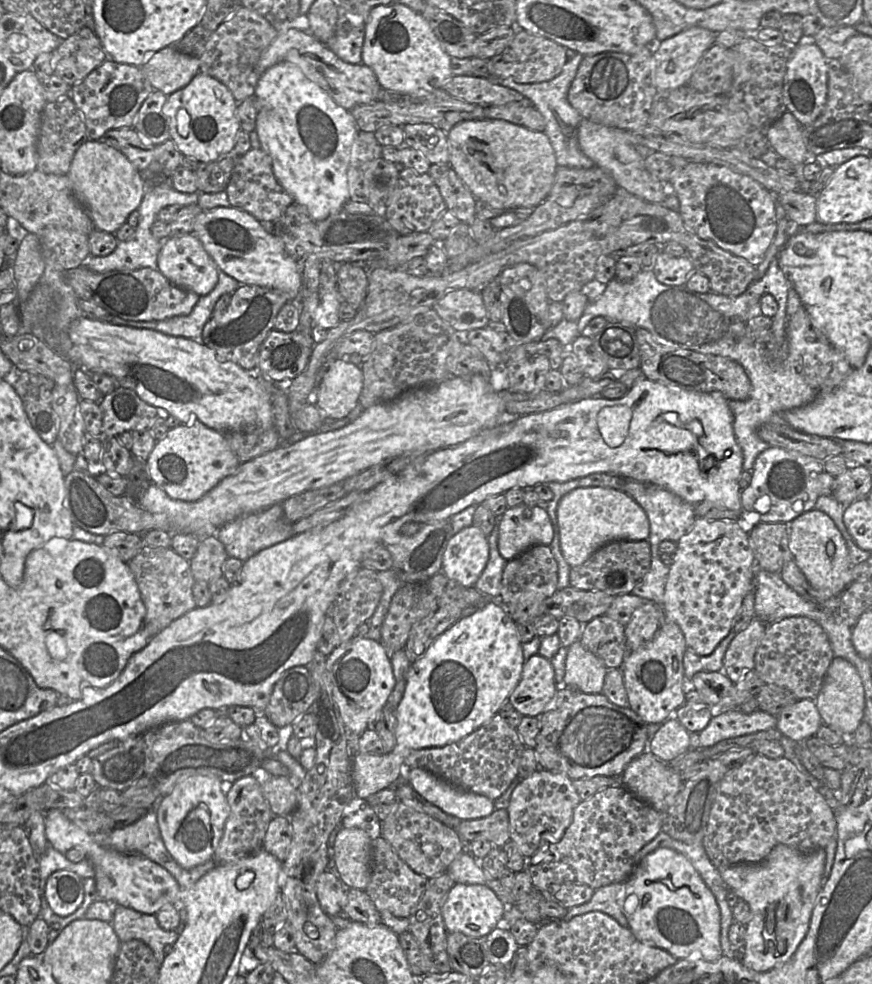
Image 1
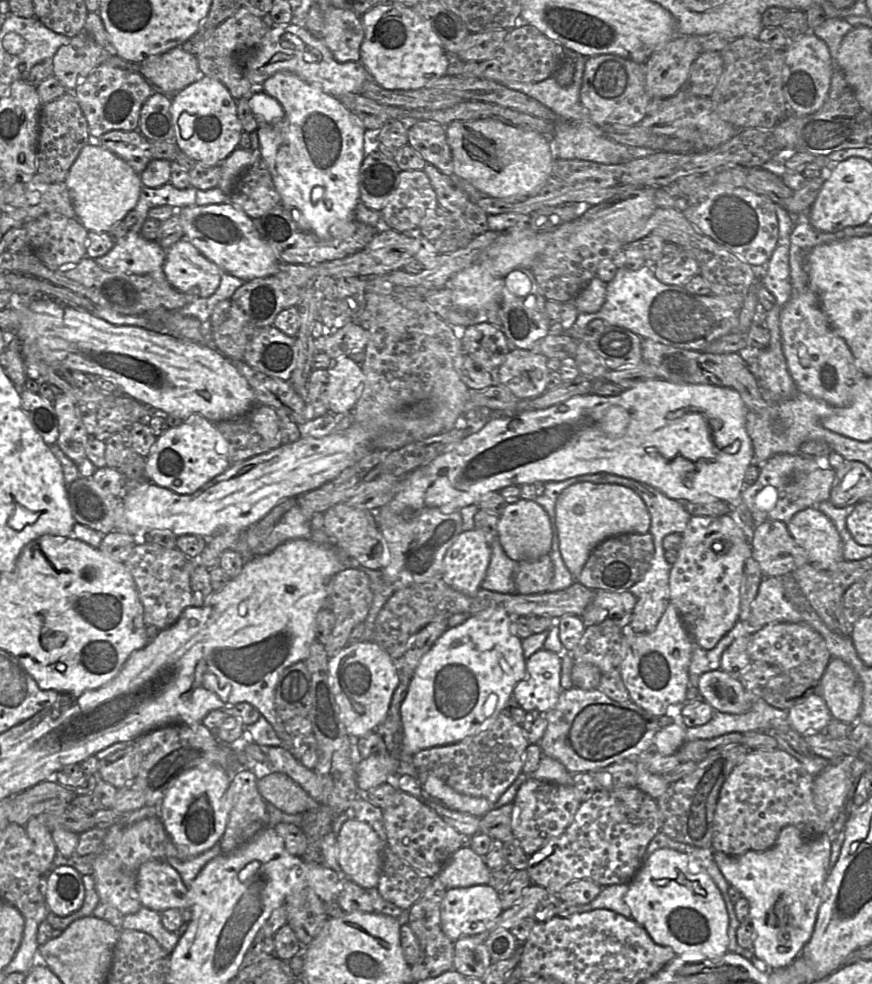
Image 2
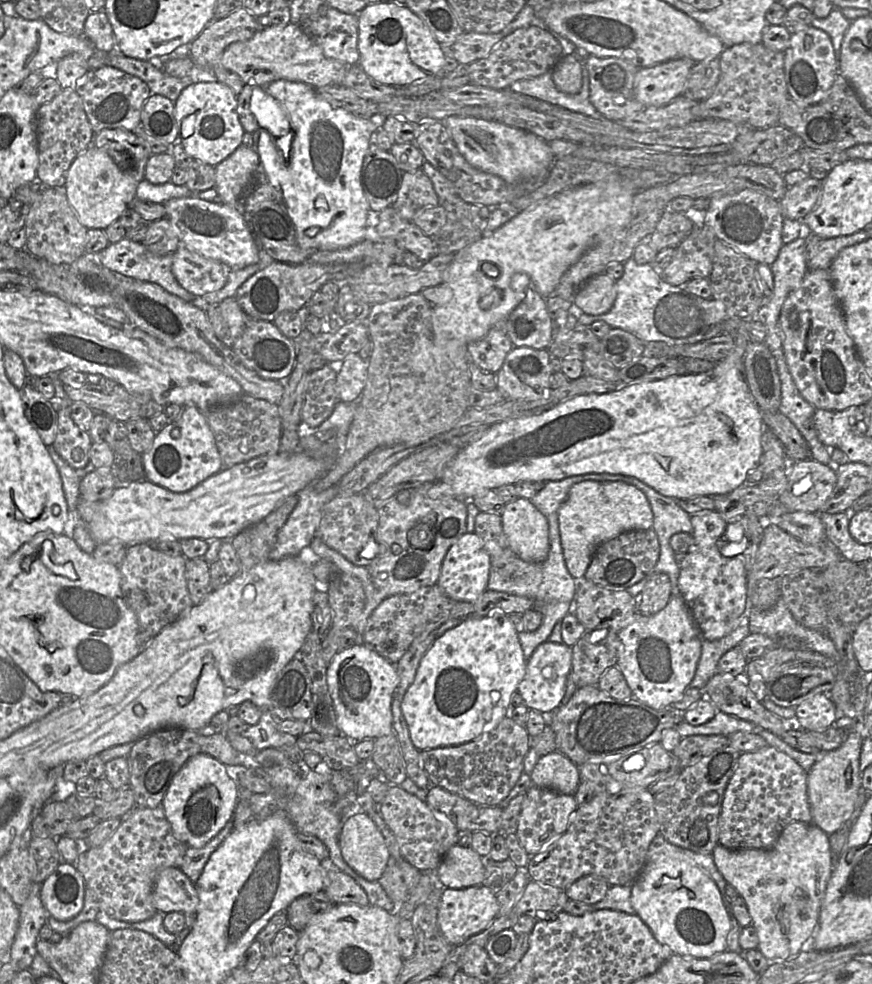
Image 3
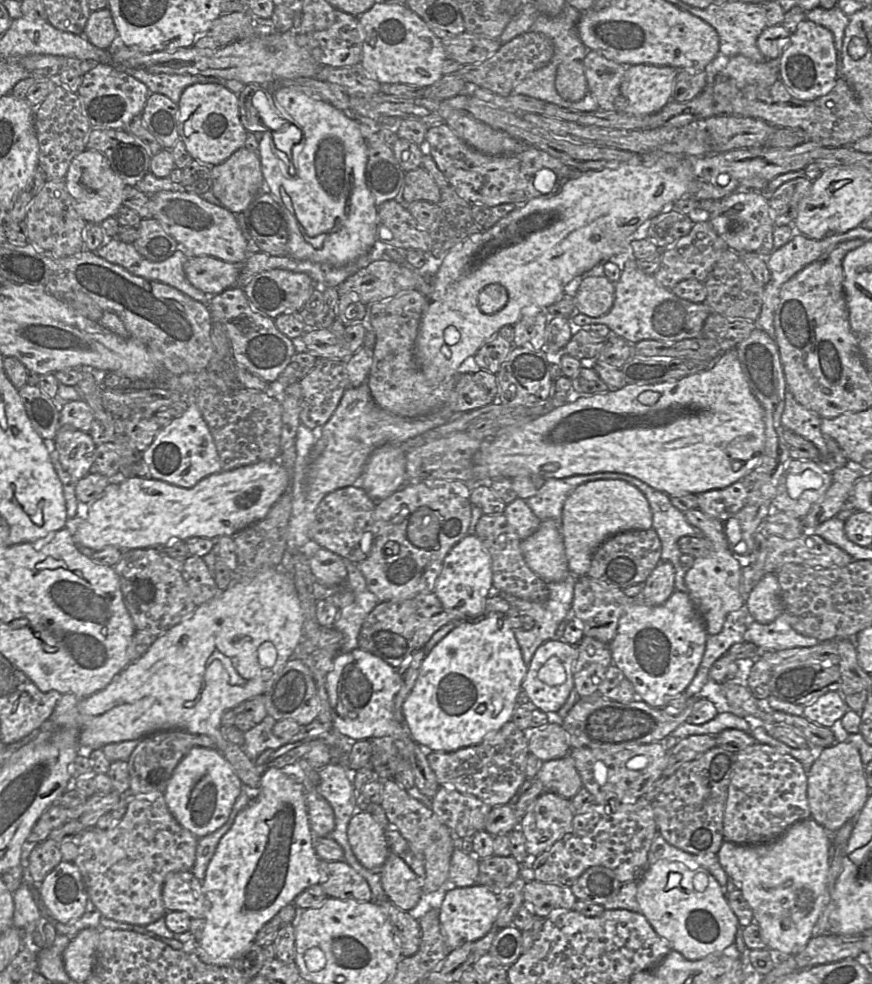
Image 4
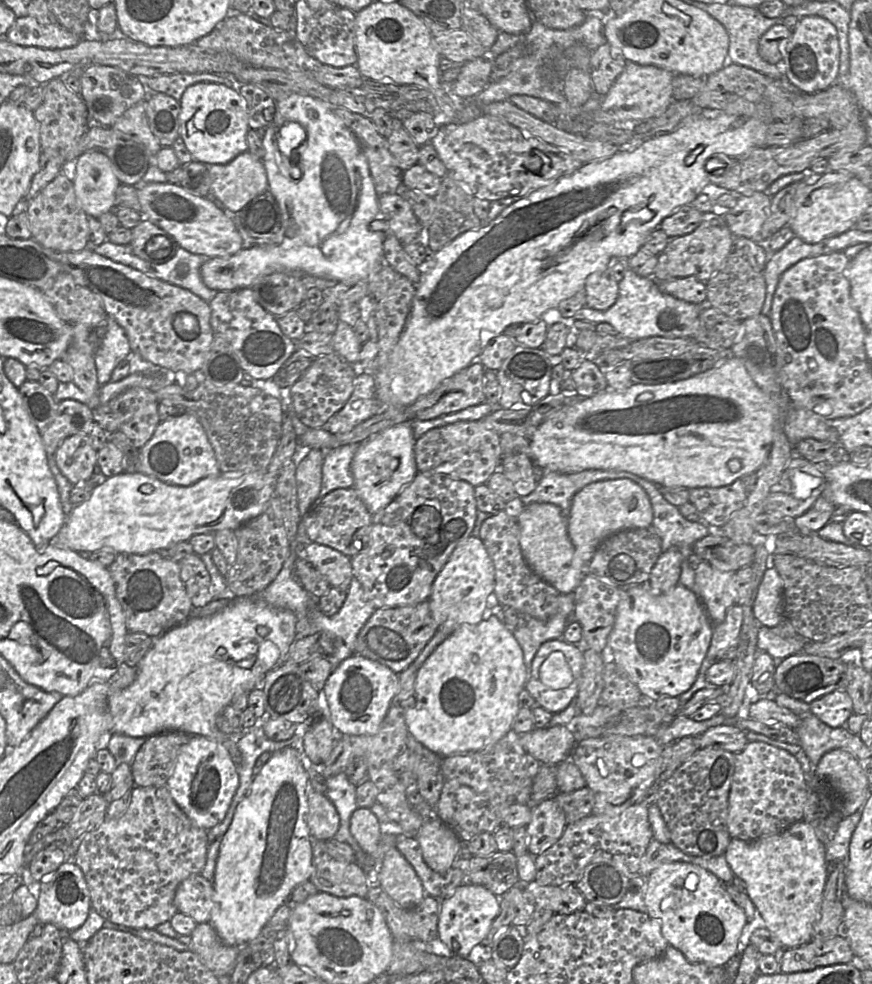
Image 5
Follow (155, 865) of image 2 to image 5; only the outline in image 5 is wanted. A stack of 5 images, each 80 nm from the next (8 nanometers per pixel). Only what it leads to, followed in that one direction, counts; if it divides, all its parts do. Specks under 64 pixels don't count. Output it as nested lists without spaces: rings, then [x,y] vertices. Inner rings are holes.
[[[192,874],[177,887],[174,904],[178,911],[190,916],[197,924],[210,921],[213,906],[213,885],[201,874]]]

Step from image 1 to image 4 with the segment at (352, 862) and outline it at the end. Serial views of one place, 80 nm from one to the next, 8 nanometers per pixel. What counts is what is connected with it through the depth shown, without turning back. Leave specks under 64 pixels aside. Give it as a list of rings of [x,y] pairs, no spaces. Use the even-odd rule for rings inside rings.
[[[368,811],[355,812],[347,836],[357,860],[372,872],[381,872],[389,854],[383,827]]]

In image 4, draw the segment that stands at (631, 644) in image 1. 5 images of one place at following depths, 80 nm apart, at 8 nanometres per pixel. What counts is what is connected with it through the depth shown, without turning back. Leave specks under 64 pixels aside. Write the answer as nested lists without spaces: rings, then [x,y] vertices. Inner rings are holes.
[[[661,561],[648,576],[640,599],[650,606],[662,605],[675,591],[675,570],[671,563]]]

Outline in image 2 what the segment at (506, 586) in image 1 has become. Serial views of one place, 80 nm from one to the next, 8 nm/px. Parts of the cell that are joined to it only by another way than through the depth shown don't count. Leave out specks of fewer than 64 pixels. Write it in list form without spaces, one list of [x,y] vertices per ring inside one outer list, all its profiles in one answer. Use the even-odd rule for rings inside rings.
[[[549,554],[533,561],[519,561],[514,570],[516,593],[532,595],[546,592],[553,578],[553,564]]]

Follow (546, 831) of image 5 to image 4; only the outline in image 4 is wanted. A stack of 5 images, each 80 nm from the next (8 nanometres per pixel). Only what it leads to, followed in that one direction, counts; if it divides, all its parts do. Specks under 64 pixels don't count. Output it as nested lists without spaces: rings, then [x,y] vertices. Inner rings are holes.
[[[545,791],[521,818],[519,829],[525,837],[529,856],[538,856],[567,834],[574,812],[570,799]]]

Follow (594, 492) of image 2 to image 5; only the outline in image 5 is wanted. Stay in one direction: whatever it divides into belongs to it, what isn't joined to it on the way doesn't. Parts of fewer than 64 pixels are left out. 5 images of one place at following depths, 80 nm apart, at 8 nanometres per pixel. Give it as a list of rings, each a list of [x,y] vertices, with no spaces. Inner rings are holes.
[[[621,478],[588,484],[574,495],[567,521],[568,536],[574,547],[574,568],[587,572],[587,565],[603,540],[619,531],[649,527],[652,520],[649,496],[634,481]]]

